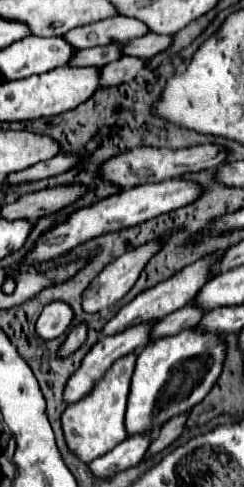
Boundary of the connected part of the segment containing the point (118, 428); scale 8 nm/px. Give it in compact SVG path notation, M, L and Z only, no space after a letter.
M136 352L118 358L106 370L106 374L94 382L92 390L82 400L70 404L64 410L62 428L64 428L66 442L68 442L70 450L76 452L76 456L80 456L84 462L92 462L94 458L108 452L108 448L114 448L116 444L120 444L120 440L124 440L124 436L128 436L126 426L124 426L124 416L126 416L130 380L134 374L136 358L138 358Z

